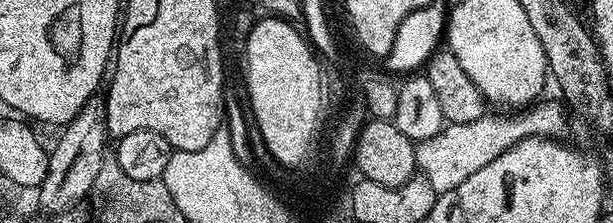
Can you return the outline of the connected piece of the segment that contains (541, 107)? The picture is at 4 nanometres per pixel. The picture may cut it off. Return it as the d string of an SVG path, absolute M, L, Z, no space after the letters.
M540 99L526 110L518 111L521 113L517 116L491 116L492 114L485 114L481 118L477 118L477 122L444 123L443 129L437 134L433 134L433 138L425 138L416 143L415 167L418 175L426 178L429 186L433 186L436 194L448 192L453 190L453 186L461 186L461 182L465 182L465 178L477 174L477 170L482 170L483 167L489 166L489 162L493 162L493 158L501 158L501 154L505 154L505 150L517 146L521 140L566 137L563 135L567 132L568 109L558 99L555 99L556 101L547 99Z

